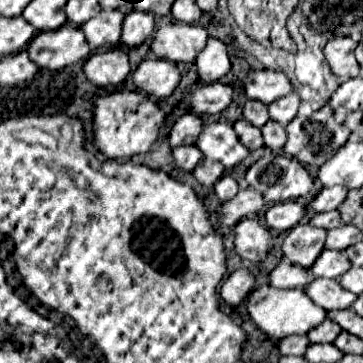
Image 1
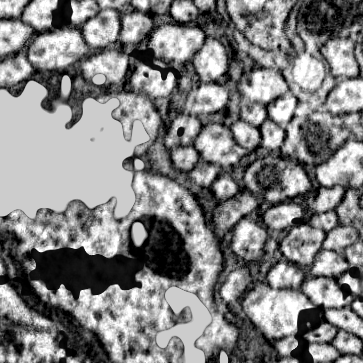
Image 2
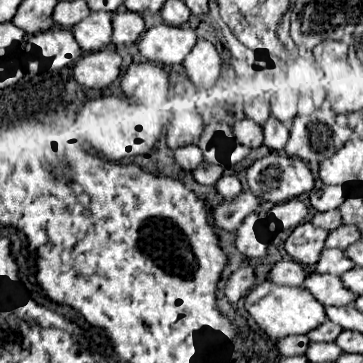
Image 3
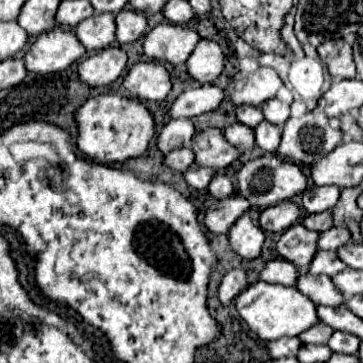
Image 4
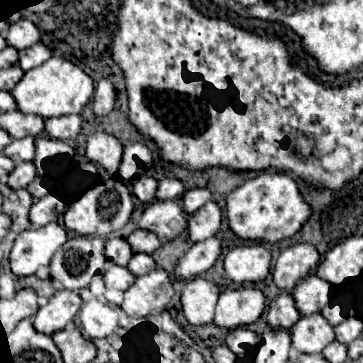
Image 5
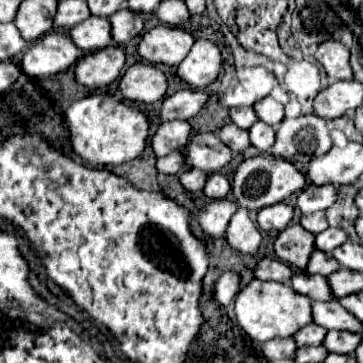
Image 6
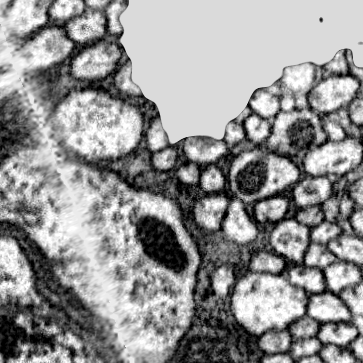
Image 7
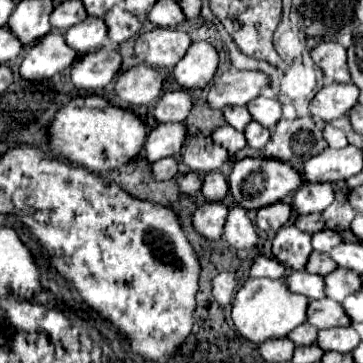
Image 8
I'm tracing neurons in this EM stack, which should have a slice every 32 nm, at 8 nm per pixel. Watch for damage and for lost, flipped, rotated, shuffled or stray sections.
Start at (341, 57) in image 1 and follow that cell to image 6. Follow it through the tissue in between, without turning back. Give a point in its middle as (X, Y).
(335, 55)

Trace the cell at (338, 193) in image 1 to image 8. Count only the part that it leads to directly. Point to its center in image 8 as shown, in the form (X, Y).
(313, 199)

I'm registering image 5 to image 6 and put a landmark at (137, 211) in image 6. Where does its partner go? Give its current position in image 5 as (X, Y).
(214, 139)

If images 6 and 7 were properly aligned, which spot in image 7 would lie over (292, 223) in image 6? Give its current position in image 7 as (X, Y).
(289, 216)

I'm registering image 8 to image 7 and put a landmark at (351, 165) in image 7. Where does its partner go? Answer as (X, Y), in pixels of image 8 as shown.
(354, 172)

